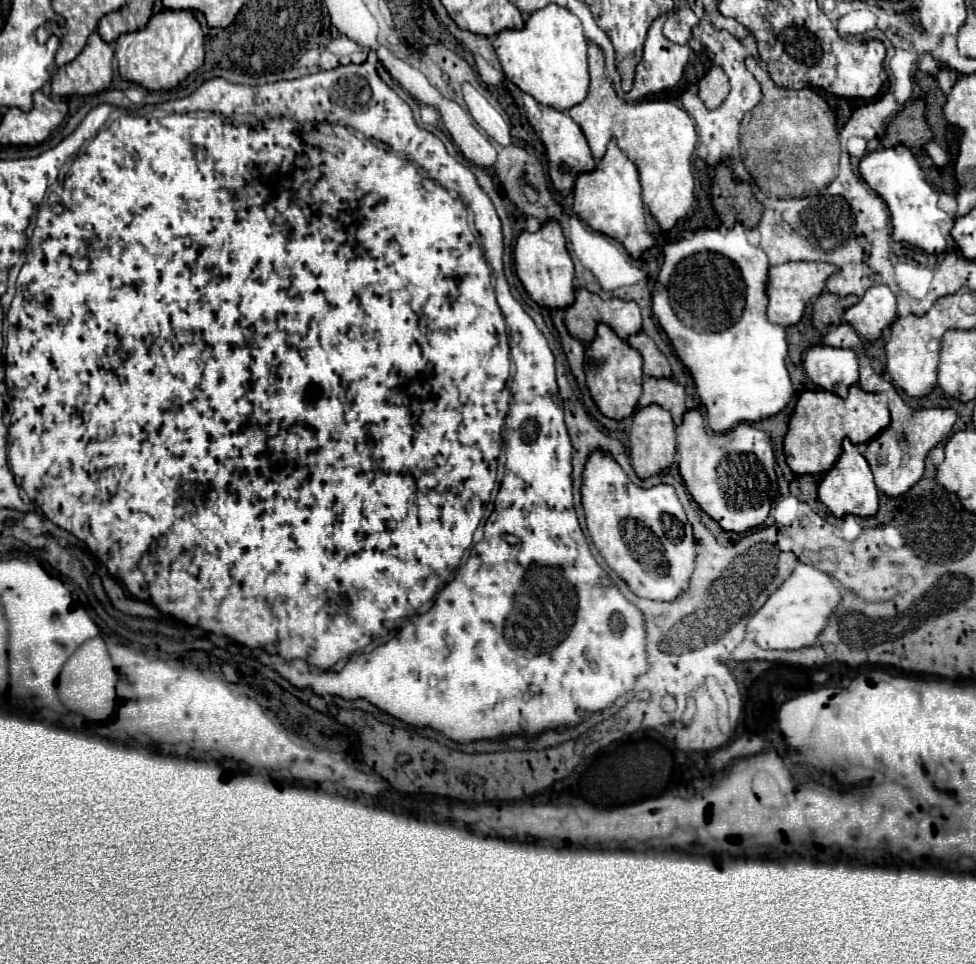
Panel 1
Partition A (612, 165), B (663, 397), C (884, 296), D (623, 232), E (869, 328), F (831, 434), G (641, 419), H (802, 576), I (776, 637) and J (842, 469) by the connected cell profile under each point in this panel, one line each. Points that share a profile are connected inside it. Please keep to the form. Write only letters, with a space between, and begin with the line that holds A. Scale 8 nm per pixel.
A D
B
C E
F
G
H I
J

